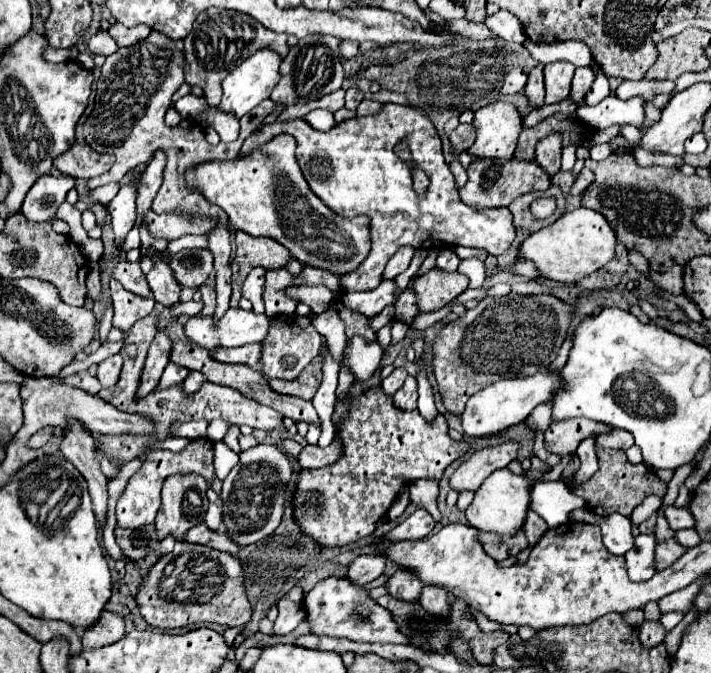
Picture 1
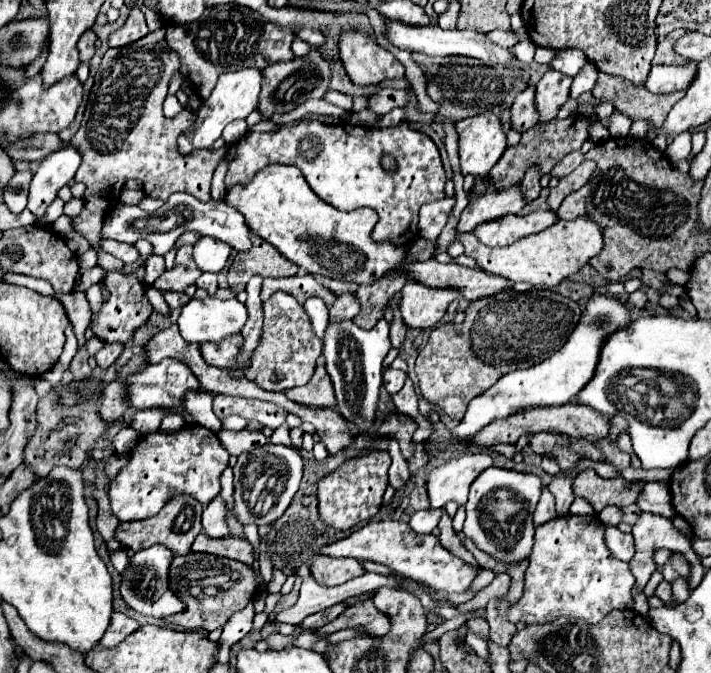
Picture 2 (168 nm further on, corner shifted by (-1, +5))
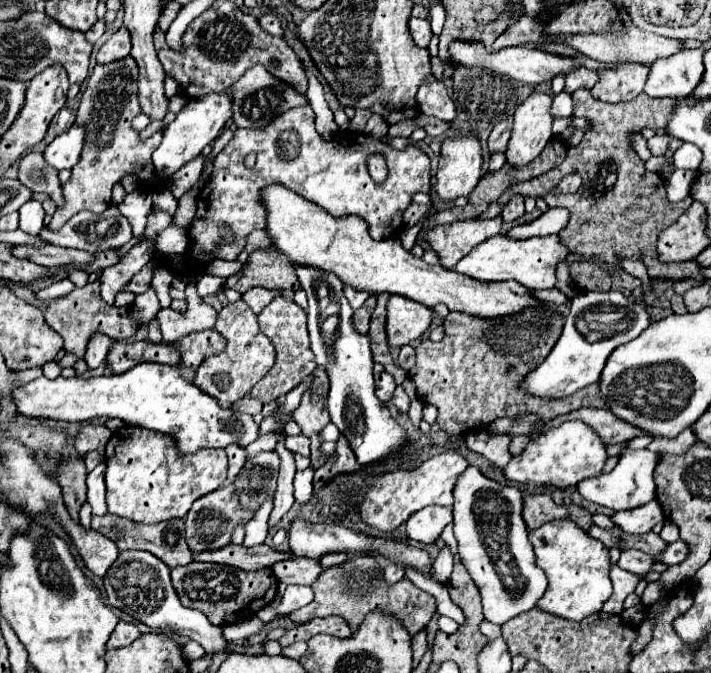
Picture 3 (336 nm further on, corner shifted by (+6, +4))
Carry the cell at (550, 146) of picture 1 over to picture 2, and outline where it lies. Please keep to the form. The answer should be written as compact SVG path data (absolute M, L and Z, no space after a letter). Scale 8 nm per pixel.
M531 166L527 172L525 172L525 178L521 180L521 188L523 188L523 192L525 192L525 198L527 198L527 202L531 202L531 200L535 200L537 196L539 196L539 192L541 192L541 170L537 168L537 166Z

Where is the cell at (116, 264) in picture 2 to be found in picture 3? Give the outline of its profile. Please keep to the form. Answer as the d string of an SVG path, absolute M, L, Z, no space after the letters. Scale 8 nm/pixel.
M16 245L12 249L12 255L18 259L30 259L32 263L44 265L44 267L58 267L58 265L68 265L68 263L84 263L90 261L92 253L78 251L78 249L62 249L54 245Z

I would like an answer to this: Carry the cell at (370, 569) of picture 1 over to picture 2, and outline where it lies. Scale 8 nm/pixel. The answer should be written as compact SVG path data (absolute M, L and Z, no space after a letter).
M315 556L311 564L311 574L323 586L339 586L357 576L363 576L365 568L359 560L351 560L351 558Z

